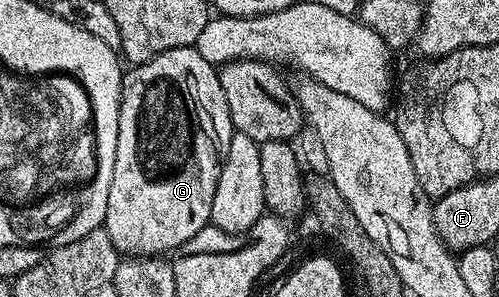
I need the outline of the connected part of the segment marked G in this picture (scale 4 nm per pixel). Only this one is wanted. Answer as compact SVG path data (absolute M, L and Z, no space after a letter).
M194 46L184 48L172 48L168 52L160 52L147 62L139 62L131 65L125 71L122 79L122 103L118 113L118 135L116 136L116 164L112 164L112 180L108 184L108 208L106 209L106 221L104 229L108 236L112 236L112 244L122 256L162 256L169 252L177 251L196 232L203 230L205 226L211 225L210 213L212 212L212 196L216 196L216 184L220 180L222 171L222 159L236 133L232 124L232 116L228 112L228 100L224 100L224 88L220 88L218 70Z

